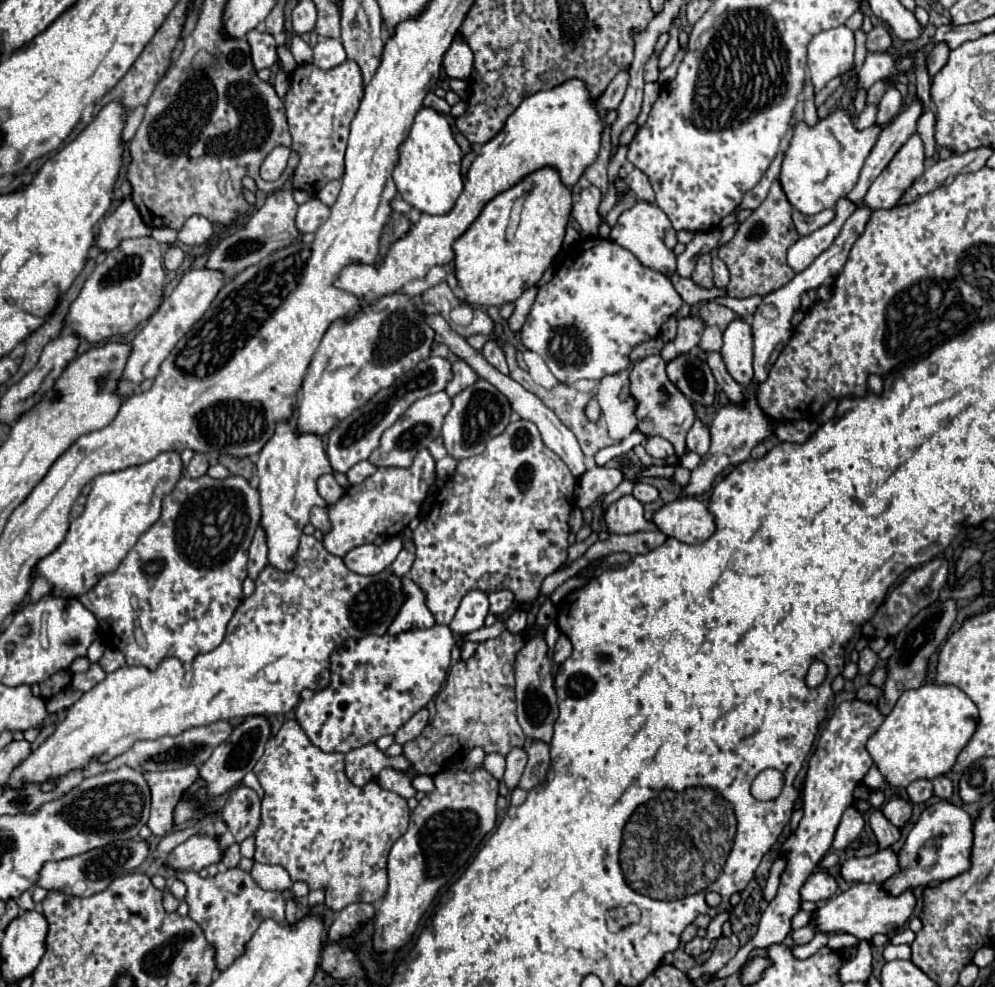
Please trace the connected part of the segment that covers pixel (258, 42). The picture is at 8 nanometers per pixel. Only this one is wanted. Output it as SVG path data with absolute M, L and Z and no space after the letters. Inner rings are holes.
M252 29L246 35L250 47L252 47L252 61L256 71L264 69L264 67L272 67L274 63L278 63L278 45L274 41L274 37L264 31L264 29Z

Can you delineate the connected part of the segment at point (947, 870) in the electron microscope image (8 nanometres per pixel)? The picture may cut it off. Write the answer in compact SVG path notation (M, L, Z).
M936 801L928 805L912 831L908 833L902 849L898 851L898 867L900 871L888 877L882 883L882 889L890 895L902 895L906 889L914 889L920 885L938 883L944 879L952 879L970 867L970 847L972 847L972 819L962 809L952 805L950 801Z

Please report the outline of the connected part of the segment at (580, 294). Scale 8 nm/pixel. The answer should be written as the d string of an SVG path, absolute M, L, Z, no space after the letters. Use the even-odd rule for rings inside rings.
M584 239L570 249L568 257L560 265L552 281L540 287L538 297L528 313L528 319L520 329L520 335L522 343L546 361L548 369L560 383L572 385L578 379L600 381L606 375L614 375L628 369L630 351L636 345L654 339L662 323L668 317L676 315L682 303L682 297L676 293L664 273L644 267L630 251L610 239Z

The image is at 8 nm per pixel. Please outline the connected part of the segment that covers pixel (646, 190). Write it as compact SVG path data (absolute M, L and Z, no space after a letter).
M632 169L626 177L626 183L628 187L632 189L632 193L642 199L642 201L648 201L648 203L654 203L654 191L652 191L652 185L648 181L648 177L640 171L640 169Z

